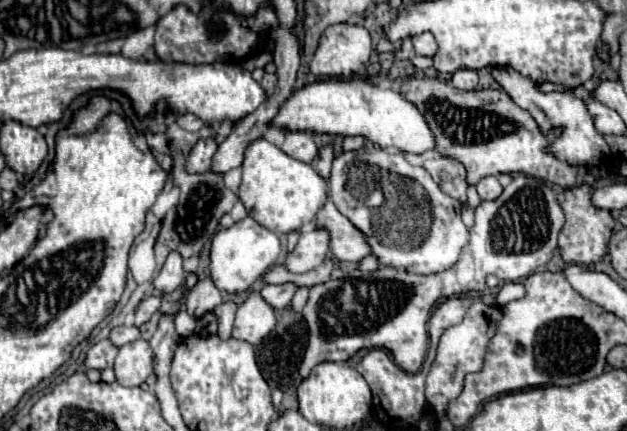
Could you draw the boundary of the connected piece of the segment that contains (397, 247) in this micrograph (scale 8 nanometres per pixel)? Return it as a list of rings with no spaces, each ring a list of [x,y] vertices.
[[[362,147],[344,151],[334,159],[330,173],[330,197],[336,209],[354,223],[354,193],[366,197],[374,189],[384,193],[384,205],[376,209],[368,221],[366,237],[372,253],[382,265],[404,267],[410,273],[440,273],[450,269],[468,243],[468,227],[462,223],[456,207],[458,203],[444,195],[430,173],[422,167],[410,165],[400,151],[380,147]]]

